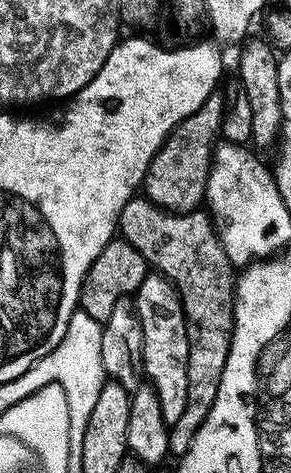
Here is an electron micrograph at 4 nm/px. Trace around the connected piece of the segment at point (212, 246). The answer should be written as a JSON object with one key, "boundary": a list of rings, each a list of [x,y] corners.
{"boundary":[[[136,194],[121,210],[118,235],[145,258],[158,275],[166,278],[179,293],[187,319],[189,342],[189,390],[185,411],[169,425],[167,451],[172,457],[183,456],[193,446],[201,422],[217,402],[221,374],[231,349],[231,331],[235,328],[236,265],[229,262],[223,244],[215,233],[215,221],[206,211],[166,212],[146,195]]]}

